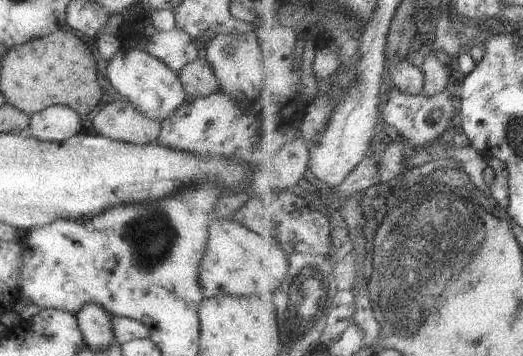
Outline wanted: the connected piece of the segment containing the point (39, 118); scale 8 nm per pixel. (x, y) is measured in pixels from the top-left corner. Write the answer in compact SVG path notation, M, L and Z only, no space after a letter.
M50 105L29 115L27 134L38 140L58 142L78 133L80 127L77 112L64 105Z

